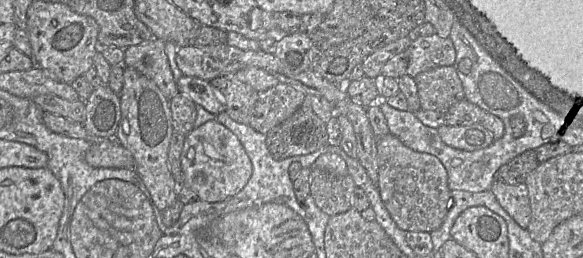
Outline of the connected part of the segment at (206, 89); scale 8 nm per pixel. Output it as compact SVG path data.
M182 76L176 84L178 92L188 96L196 105L202 106L208 112L214 115L225 112L225 100L209 81Z

